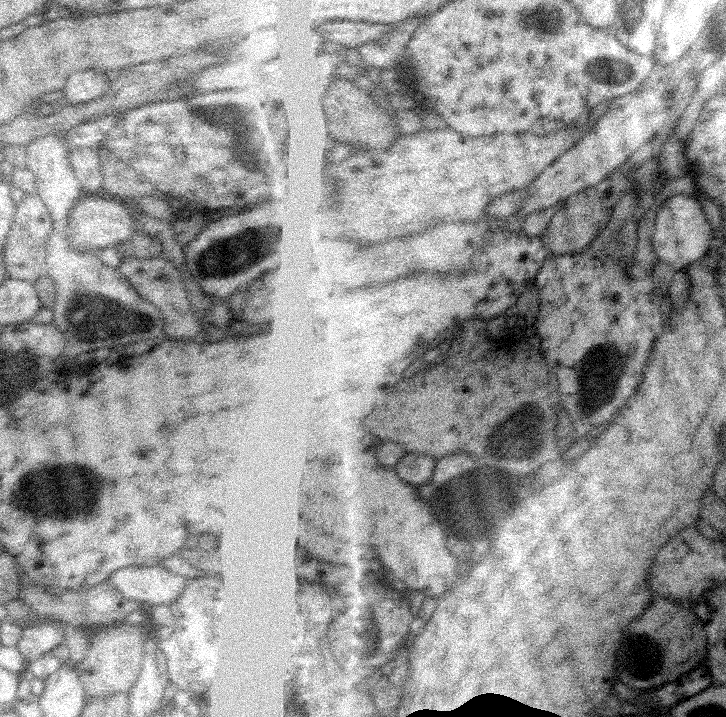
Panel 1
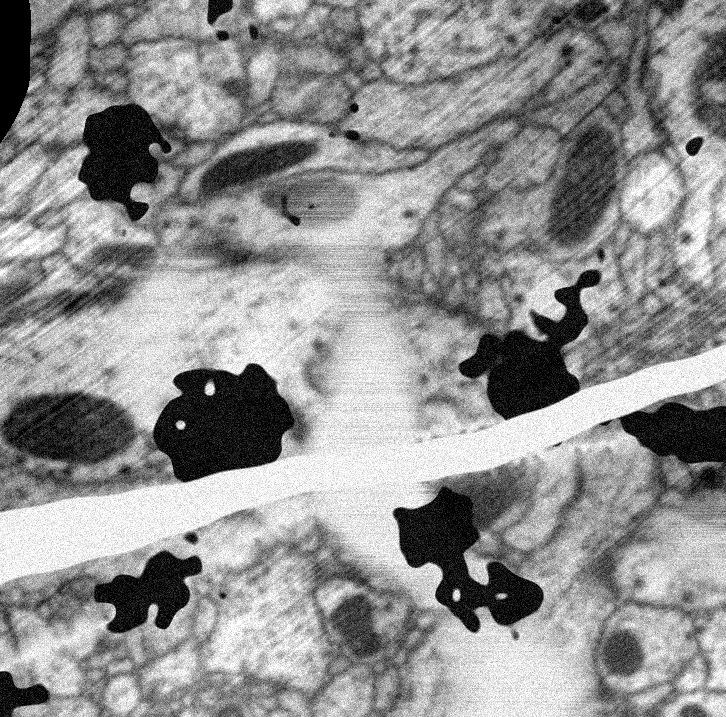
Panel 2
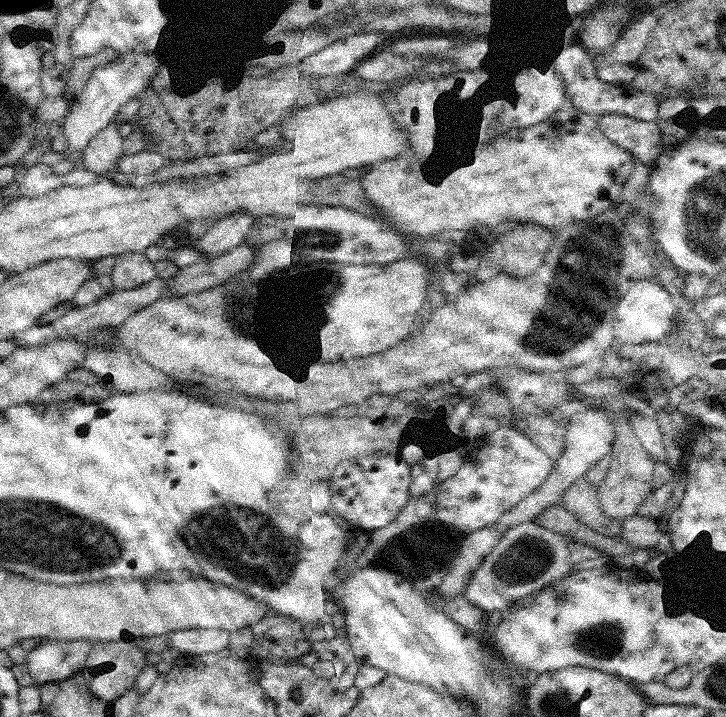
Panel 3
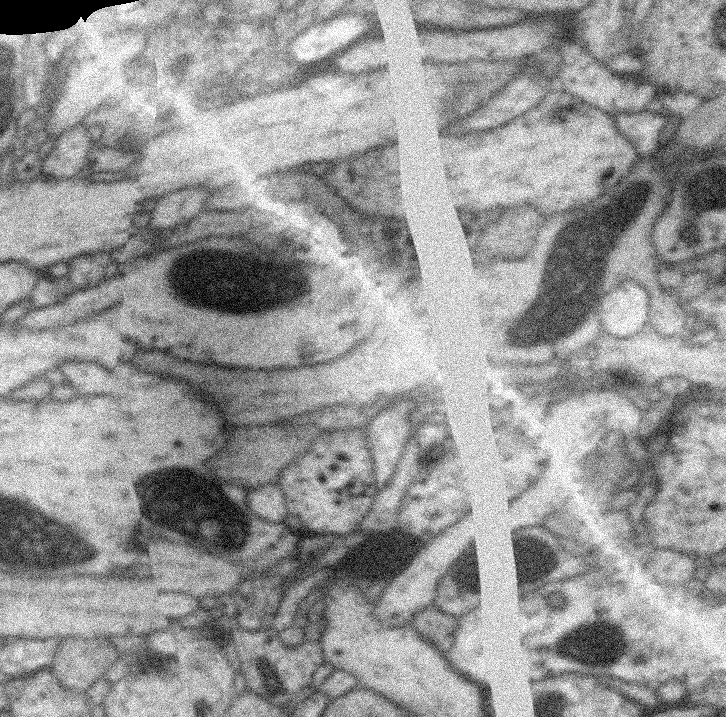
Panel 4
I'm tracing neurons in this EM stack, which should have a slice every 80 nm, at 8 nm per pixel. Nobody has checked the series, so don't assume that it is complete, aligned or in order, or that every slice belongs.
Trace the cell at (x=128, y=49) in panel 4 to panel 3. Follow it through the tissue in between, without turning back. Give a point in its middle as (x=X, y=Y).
(x=108, y=89)

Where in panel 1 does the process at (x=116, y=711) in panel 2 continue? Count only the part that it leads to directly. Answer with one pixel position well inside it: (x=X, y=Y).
(x=63, y=701)

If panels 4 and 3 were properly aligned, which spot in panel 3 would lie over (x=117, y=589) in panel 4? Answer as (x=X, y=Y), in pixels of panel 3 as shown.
(x=151, y=588)

